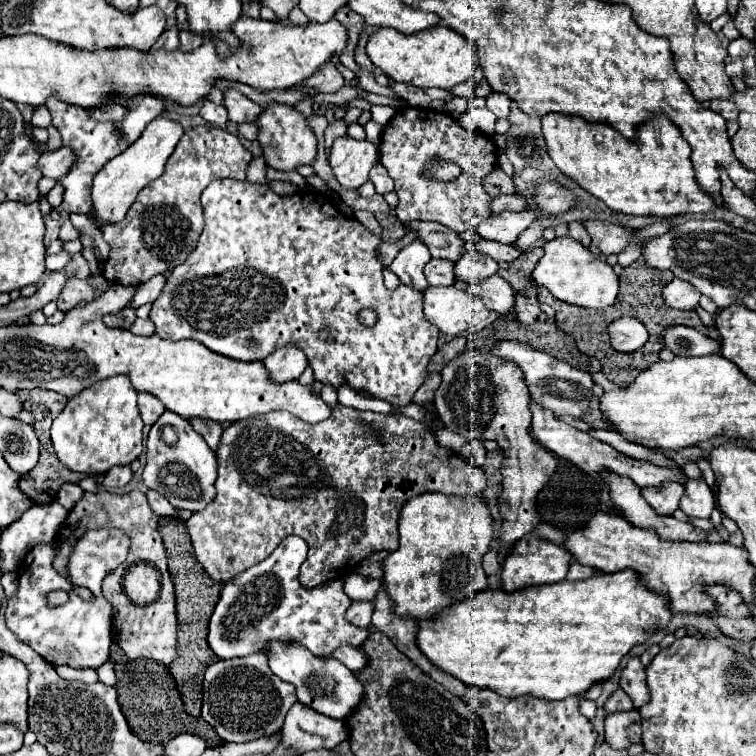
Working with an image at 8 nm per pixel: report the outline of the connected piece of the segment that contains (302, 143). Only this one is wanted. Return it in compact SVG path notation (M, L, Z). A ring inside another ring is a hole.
M272 101L266 107L262 107L256 125L258 125L258 143L264 151L268 167L276 171L296 171L300 165L312 165L316 161L318 139L308 125L308 117L300 113L296 107Z

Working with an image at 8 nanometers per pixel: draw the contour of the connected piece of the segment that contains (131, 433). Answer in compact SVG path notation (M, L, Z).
M110 377L68 399L64 411L52 423L52 447L58 461L78 473L106 473L114 465L128 465L142 453L142 419L136 405L136 389L128 377Z

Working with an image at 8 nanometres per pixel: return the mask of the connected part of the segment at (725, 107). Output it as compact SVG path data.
M719 99L712 100L709 109L714 112L720 113L726 121L734 121L738 117L738 109L732 101L721 101Z

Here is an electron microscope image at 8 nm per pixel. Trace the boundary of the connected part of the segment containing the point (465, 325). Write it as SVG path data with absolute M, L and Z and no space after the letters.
M428 287L424 291L424 315L448 337L480 331L488 325L490 311L484 309L480 297L468 295L464 289Z

